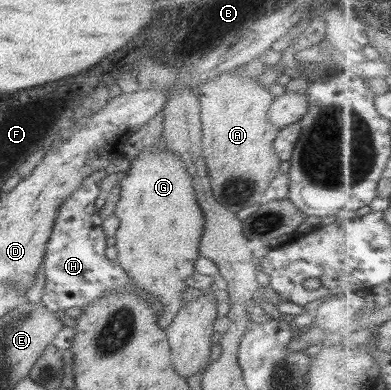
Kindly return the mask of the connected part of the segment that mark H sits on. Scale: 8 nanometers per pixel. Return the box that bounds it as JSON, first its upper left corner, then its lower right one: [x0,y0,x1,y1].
[41,169,162,318]

